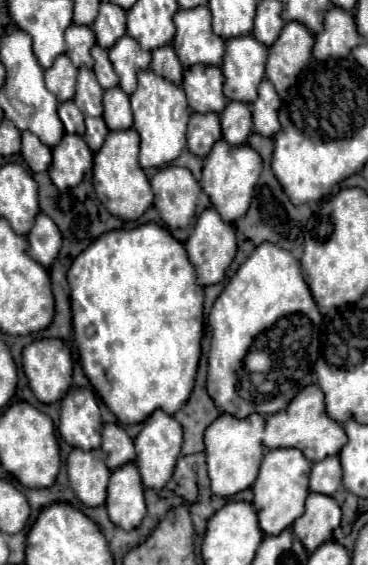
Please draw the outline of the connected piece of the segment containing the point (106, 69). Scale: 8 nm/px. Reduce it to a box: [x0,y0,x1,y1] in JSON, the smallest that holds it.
[91,44,119,90]

